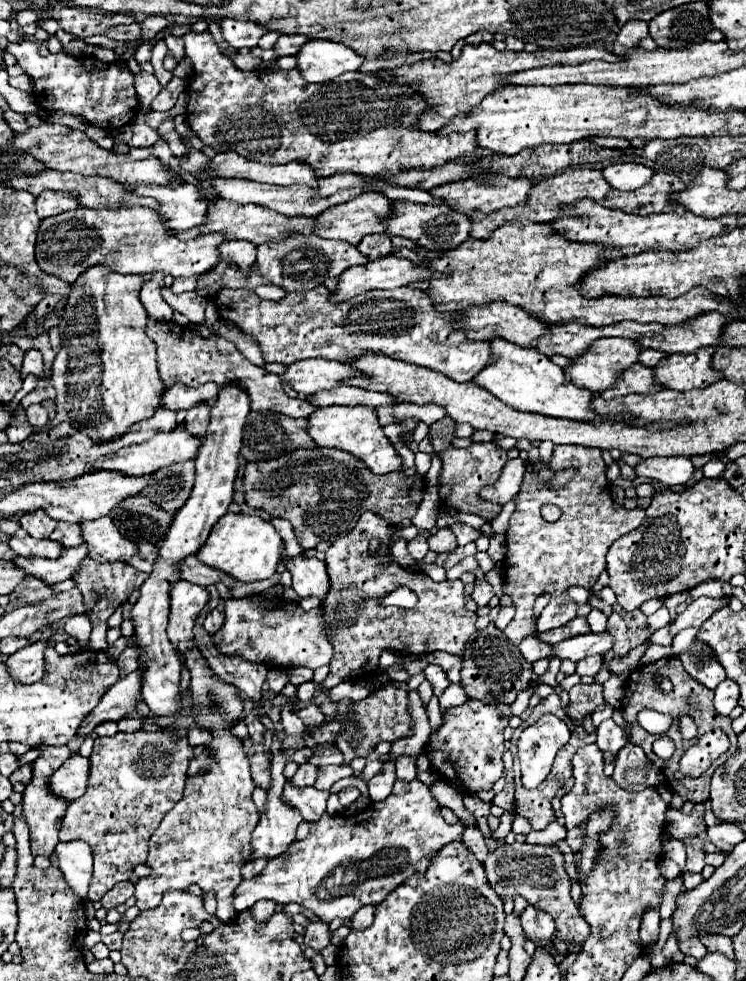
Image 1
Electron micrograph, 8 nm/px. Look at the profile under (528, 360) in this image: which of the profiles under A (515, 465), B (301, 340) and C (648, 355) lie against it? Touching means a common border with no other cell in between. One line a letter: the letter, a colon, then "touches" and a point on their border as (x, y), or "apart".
A: apart
B: touches (487, 364)
C: apart

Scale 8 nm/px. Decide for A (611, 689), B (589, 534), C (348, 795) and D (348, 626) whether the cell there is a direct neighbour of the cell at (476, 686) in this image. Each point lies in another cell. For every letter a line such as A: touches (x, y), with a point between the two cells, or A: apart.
A: apart
B: touches (508, 638)
C: apart
D: touches (467, 640)

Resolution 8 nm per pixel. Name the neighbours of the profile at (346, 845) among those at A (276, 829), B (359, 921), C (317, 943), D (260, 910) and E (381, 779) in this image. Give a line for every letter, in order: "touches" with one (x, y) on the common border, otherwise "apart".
A: touches (283, 852)
B: touches (361, 908)
C: touches (322, 921)
D: touches (264, 899)
E: touches (387, 796)

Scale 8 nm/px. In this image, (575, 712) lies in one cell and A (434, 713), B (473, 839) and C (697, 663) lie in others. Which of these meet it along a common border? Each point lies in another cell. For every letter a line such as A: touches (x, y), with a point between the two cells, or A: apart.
A: apart
B: apart
C: apart

